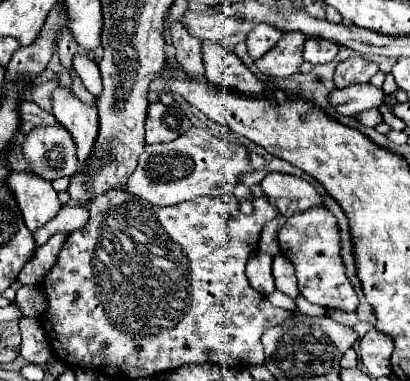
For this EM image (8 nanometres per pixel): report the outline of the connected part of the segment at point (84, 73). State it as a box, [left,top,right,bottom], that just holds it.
[75,60,103,96]

